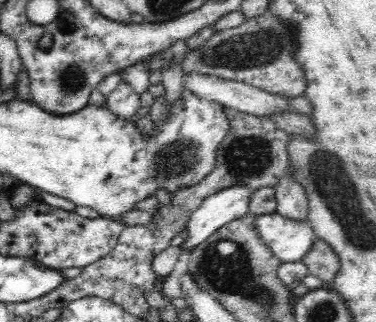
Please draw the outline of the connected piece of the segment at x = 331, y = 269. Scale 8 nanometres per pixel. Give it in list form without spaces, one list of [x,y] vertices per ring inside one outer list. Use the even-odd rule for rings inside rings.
[[[315,238],[310,251],[300,261],[306,265],[308,273],[318,277],[327,285],[330,284],[340,268],[340,261],[333,249],[318,238]]]

